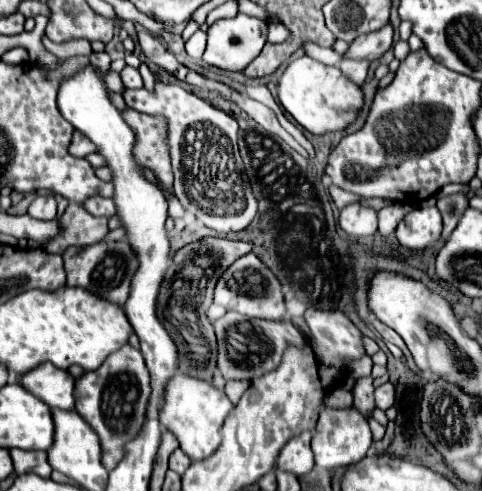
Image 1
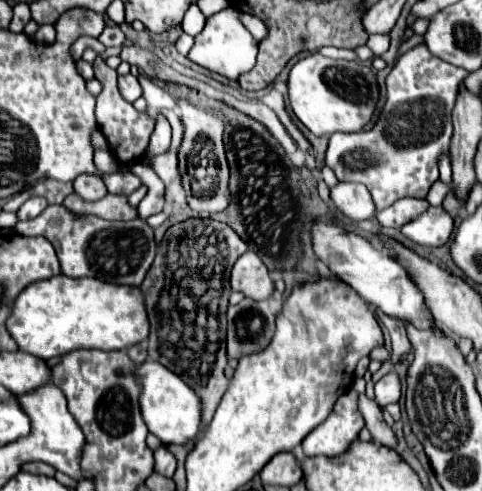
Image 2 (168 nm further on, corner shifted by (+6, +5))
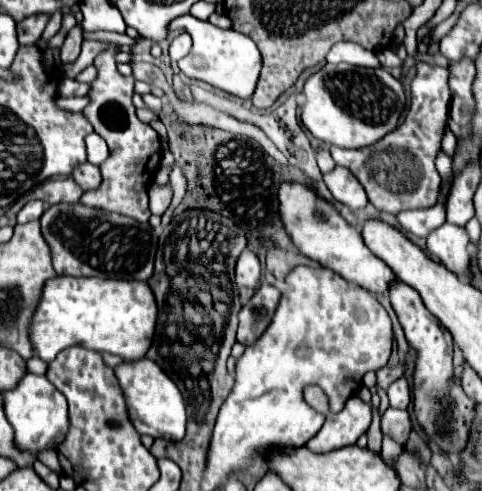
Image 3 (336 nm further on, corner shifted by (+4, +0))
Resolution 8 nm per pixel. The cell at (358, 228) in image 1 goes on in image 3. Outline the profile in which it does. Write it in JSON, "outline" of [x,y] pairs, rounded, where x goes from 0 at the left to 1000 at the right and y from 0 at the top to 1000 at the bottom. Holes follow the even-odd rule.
{"outline":[[[697,338],[680,354],[672,354],[672,371],[676,371],[680,387],[689,391],[689,399],[701,411],[726,420],[730,428],[755,424],[763,415],[751,375],[739,367],[739,358],[730,358],[730,350],[722,350],[722,342]]]}

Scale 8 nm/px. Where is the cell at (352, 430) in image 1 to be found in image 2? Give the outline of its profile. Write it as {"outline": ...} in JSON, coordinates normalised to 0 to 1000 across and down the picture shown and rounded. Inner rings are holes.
{"outline":[[[726,792],[697,817],[685,845],[635,886],[627,898],[631,931],[697,931],[718,923],[751,870],[755,853],[743,837],[743,800]]]}

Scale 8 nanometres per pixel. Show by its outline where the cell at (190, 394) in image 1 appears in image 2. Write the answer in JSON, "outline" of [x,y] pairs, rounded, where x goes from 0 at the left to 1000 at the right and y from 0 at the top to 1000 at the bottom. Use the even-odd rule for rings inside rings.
{"outline":[[[303,735],[286,743],[286,768],[295,780],[290,800],[290,829],[295,849],[303,853],[303,866],[311,882],[320,882],[336,902],[361,902],[361,906],[390,906],[402,898],[415,882],[419,866],[419,817],[402,800],[398,788],[390,788],[378,772],[369,772],[365,760],[336,747],[324,735]]]}

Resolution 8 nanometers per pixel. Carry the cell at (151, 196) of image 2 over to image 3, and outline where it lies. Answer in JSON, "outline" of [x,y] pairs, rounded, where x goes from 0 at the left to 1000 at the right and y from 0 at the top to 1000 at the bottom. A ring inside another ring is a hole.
{"outline":[[[315,375],[307,395],[311,395],[311,428],[315,428],[315,436],[336,440],[344,432],[344,424],[353,420],[353,407],[357,407],[353,375],[340,375],[340,379]]]}

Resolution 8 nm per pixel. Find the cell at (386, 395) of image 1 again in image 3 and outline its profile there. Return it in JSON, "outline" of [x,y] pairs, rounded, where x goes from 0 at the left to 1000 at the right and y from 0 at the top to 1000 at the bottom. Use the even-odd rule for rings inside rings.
{"outline":[[[842,770],[822,774],[805,790],[805,811],[809,811],[813,831],[846,831],[846,823],[851,823],[851,786],[846,786]]]}

